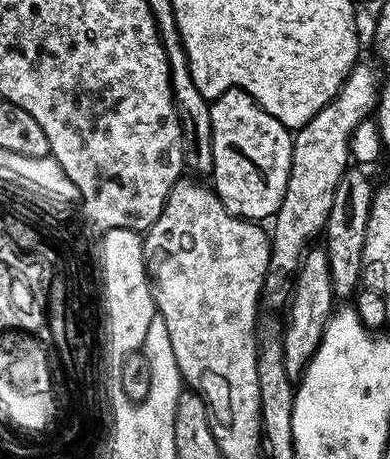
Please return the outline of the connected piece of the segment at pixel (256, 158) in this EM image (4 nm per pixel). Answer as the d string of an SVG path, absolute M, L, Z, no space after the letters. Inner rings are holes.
M226 91L209 102L211 174L227 204L242 213L271 213L279 204L289 169L291 135L244 91Z

